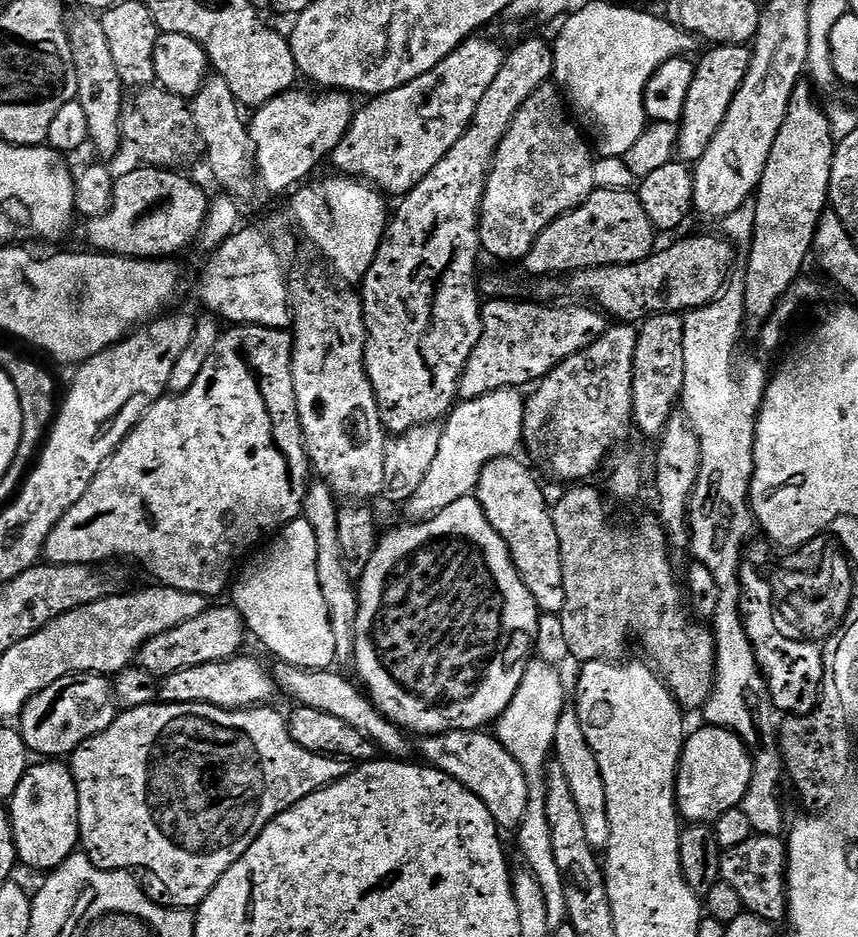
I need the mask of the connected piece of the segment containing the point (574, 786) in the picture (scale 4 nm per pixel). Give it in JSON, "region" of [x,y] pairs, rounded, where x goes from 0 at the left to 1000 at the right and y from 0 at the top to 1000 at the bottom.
{"region":[[[659,758],[650,771],[646,811],[653,814],[652,827],[664,835],[664,844],[669,846],[669,857],[678,868],[678,882],[683,885],[683,899],[696,907],[707,906],[711,899],[711,869],[706,864],[706,839],[702,835],[702,822],[683,783],[678,783],[678,771],[670,758]]]}

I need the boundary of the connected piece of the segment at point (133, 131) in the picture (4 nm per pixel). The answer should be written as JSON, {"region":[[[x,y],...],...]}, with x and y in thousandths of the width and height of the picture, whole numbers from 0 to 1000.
{"region":[[[174,91],[171,94],[160,95],[159,102],[153,104],[152,110],[146,114],[142,131],[145,134],[145,149],[154,153],[163,161],[163,166],[169,176],[178,179],[195,179],[197,181],[213,180],[213,175],[219,175],[232,163],[235,158],[233,141],[224,125],[224,116],[220,108],[207,100],[197,98],[195,95],[183,91]]]}

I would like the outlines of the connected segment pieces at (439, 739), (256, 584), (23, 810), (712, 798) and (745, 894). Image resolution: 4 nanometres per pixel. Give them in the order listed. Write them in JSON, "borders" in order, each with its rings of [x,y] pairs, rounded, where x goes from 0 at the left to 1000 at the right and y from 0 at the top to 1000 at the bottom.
{"borders":[[[[529,779],[494,783],[488,790],[487,803],[495,807],[493,810],[500,816],[507,818],[512,824],[517,824],[550,844],[566,860],[566,864],[571,864],[584,885],[605,885],[611,876],[615,856],[613,826],[608,826],[608,818],[604,818],[599,805],[594,805],[594,800],[590,800],[590,796],[585,796],[577,784],[564,779]]],[[[352,553],[337,554],[333,562],[328,564],[321,574],[314,575],[283,606],[274,616],[268,633],[269,644],[279,651],[288,673],[293,678],[295,674],[323,700],[323,705],[340,709],[345,713],[386,714],[392,709],[389,672],[385,668],[380,638],[375,638],[375,625],[371,625],[371,574],[366,574],[361,557]]],[[[42,813],[34,819],[33,825],[21,835],[21,843],[12,855],[14,889],[19,900],[22,921],[33,926],[59,928],[76,922],[90,908],[93,899],[91,882],[91,843],[84,829],[83,819],[75,813]]],[[[819,775],[811,782],[803,784],[797,792],[797,803],[793,806],[793,820],[788,823],[788,860],[802,879],[829,880],[830,875],[839,875],[847,867],[864,861],[867,848],[876,834],[876,806],[865,788],[846,777]]],[[[872,890],[854,905],[845,904],[839,915],[839,938],[855,946],[868,966],[895,965],[900,973],[910,972],[918,963],[918,906],[904,890]]]]}

